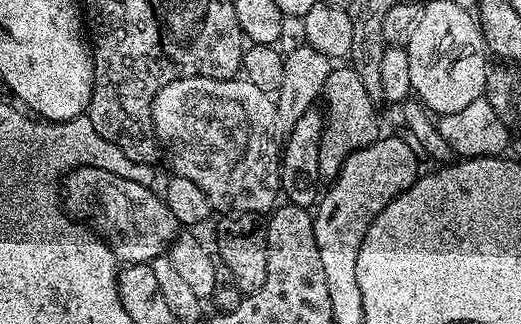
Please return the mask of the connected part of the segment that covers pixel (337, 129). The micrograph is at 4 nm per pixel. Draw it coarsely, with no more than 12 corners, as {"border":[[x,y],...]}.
{"border":[[332,68],[317,171],[380,140],[377,103],[357,71]]}

